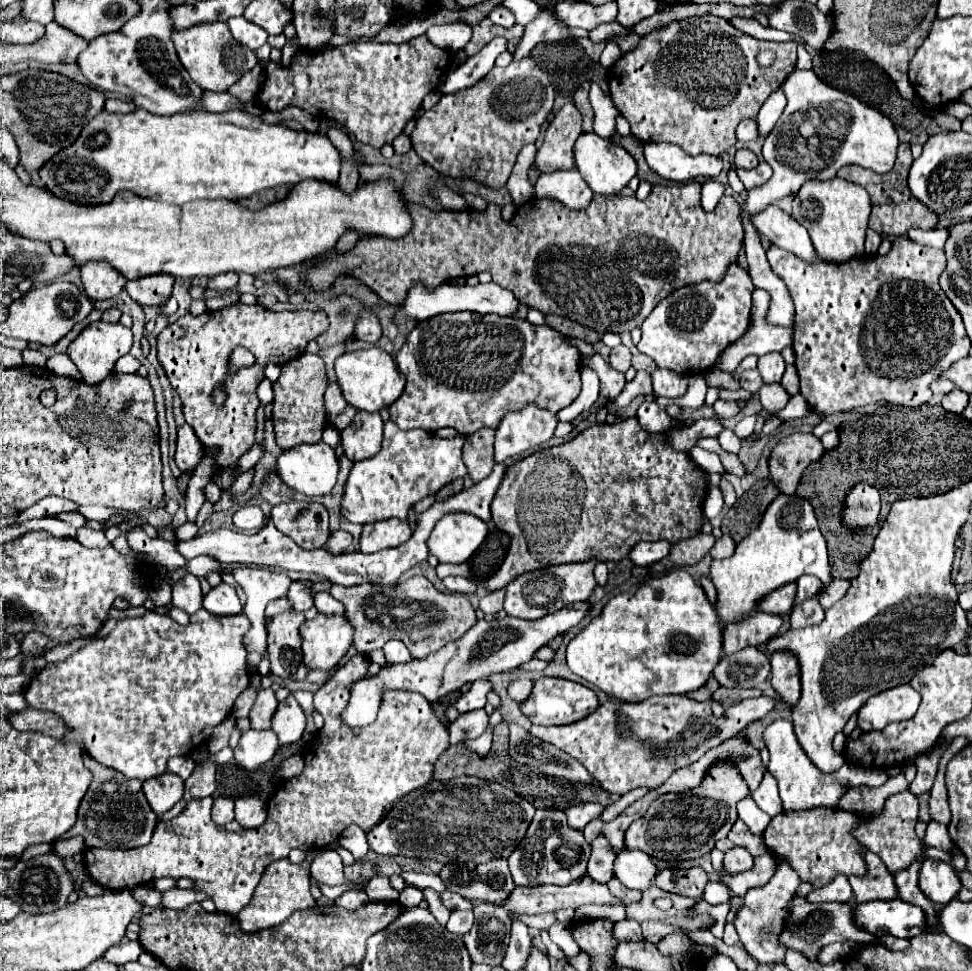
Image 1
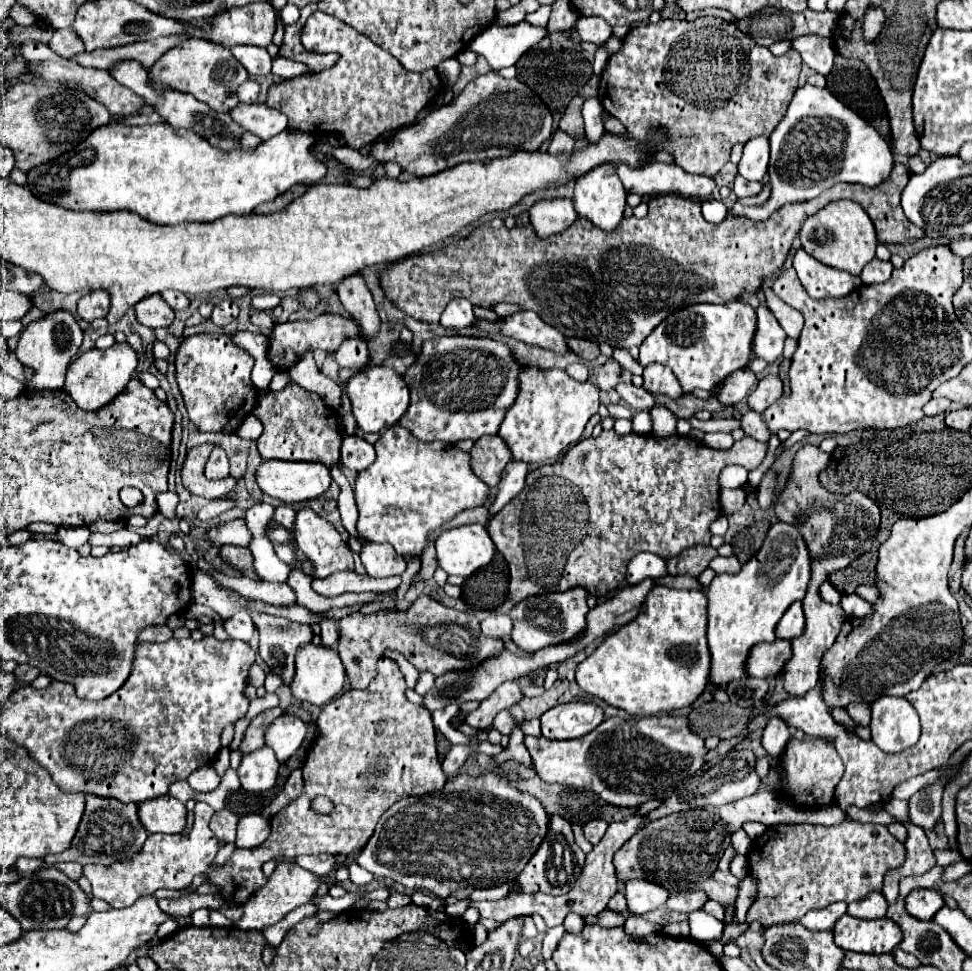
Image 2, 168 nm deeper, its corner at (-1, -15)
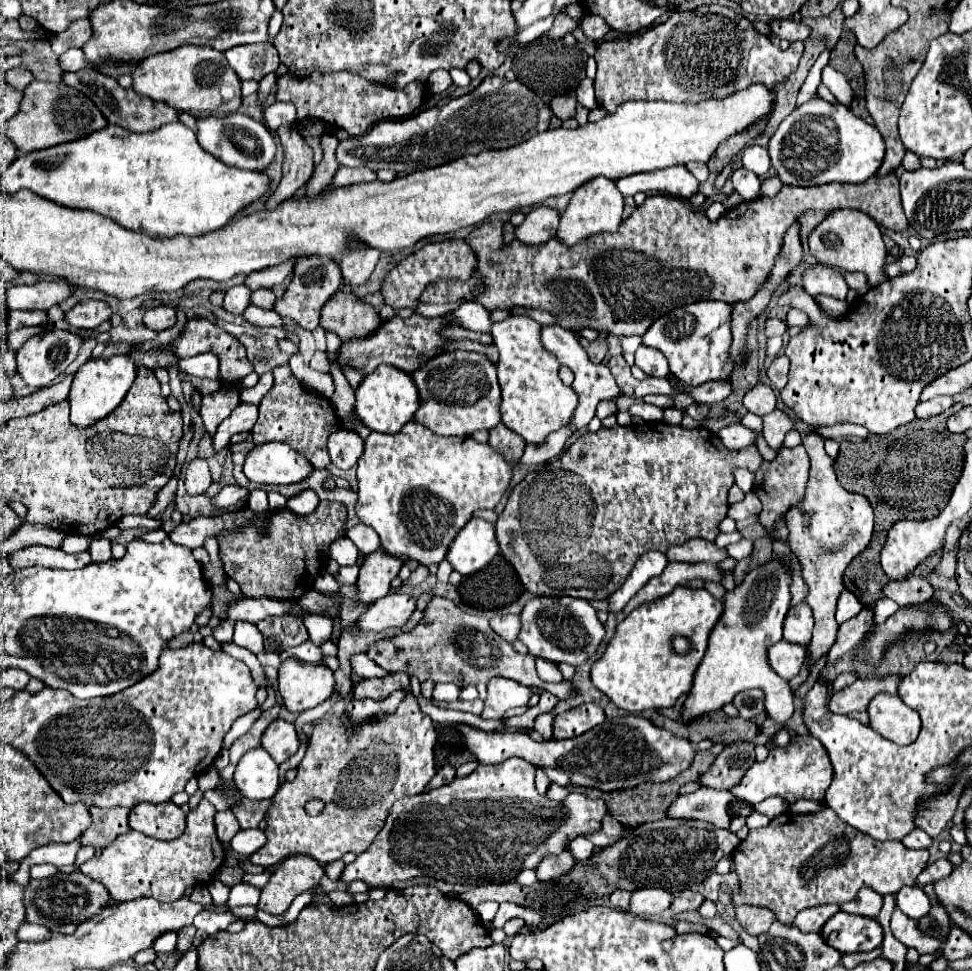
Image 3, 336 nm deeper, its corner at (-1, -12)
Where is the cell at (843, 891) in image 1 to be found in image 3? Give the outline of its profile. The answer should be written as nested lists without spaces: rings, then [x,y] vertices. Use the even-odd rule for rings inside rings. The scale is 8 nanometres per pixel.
[[[816,906],[808,908],[804,912],[798,912],[794,918],[794,926],[800,928],[800,932],[820,932],[828,918],[832,918],[840,908],[838,906]]]

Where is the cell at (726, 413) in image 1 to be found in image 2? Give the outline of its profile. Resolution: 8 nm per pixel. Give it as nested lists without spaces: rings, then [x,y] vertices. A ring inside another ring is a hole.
[[[748,411],[748,413],[740,419],[740,423],[742,423],[742,429],[744,429],[744,433],[746,433],[748,437],[754,437],[756,441],[768,441],[768,439],[770,439],[770,433],[768,433],[768,429],[766,429],[760,413]]]

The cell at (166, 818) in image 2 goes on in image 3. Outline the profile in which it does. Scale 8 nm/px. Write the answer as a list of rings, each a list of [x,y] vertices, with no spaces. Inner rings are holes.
[[[172,802],[164,804],[138,804],[130,810],[128,826],[144,836],[158,840],[174,840],[184,832],[186,814]]]

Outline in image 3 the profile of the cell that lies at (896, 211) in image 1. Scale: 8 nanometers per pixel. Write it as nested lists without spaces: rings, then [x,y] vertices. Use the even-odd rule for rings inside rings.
[[[888,174],[884,178],[872,176],[864,184],[826,184],[826,186],[784,186],[776,196],[756,198],[748,202],[740,202],[734,208],[728,208],[720,220],[712,222],[706,214],[692,210],[688,202],[672,198],[672,196],[648,196],[642,206],[638,206],[628,220],[620,224],[614,234],[592,236],[592,240],[584,240],[584,244],[576,244],[576,248],[564,248],[556,244],[556,240],[548,240],[540,246],[524,246],[518,240],[504,246],[502,240],[502,222],[490,222],[482,228],[474,228],[468,234],[470,246],[476,250],[478,256],[478,270],[472,274],[468,282],[460,280],[438,280],[430,284],[424,294],[420,296],[422,302],[458,302],[464,296],[470,296],[470,290],[478,284],[484,284],[484,294],[478,296],[478,302],[488,308],[504,308],[510,310],[512,306],[524,308],[538,308],[546,310],[556,316],[562,328],[578,332],[580,328],[588,326],[592,330],[600,330],[600,334],[616,334],[616,336],[642,336],[654,320],[664,316],[666,312],[686,306],[698,300],[722,300],[734,304],[736,300],[752,298],[758,288],[760,280],[766,280],[772,264],[780,252],[782,236],[788,224],[800,218],[800,212],[808,208],[824,208],[824,210],[838,210],[838,208],[854,208],[878,224],[890,230],[904,230],[908,220],[904,216],[898,192],[898,178],[896,174]]]

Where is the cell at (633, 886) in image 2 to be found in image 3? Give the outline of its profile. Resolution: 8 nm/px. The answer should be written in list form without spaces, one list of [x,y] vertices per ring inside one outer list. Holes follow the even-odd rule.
[[[640,888],[632,892],[630,900],[630,912],[638,916],[650,916],[650,914],[662,914],[670,908],[672,894],[662,888]]]

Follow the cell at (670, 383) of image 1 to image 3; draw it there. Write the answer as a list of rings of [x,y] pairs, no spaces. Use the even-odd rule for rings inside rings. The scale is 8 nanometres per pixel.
[[[640,344],[634,356],[636,356],[636,366],[642,368],[646,374],[652,374],[658,378],[668,376],[668,360],[660,350]]]

